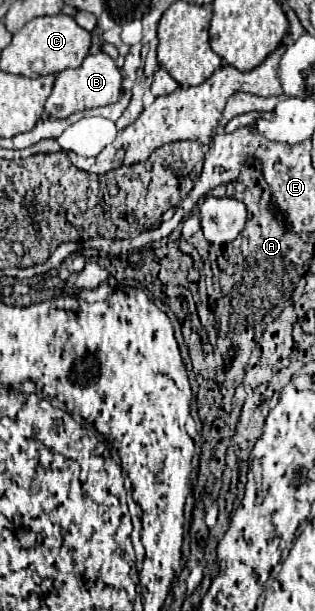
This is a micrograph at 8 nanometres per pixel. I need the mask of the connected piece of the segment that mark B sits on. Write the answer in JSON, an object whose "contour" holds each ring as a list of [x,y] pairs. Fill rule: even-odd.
{"contour":[[[99,52],[93,56],[89,54],[89,56],[85,56],[85,60],[79,68],[63,70],[57,74],[53,92],[45,102],[45,112],[51,118],[63,120],[75,112],[81,112],[81,110],[91,110],[91,108],[113,104],[121,96],[121,80],[123,80],[121,70],[115,66],[115,62],[105,52]]]}

